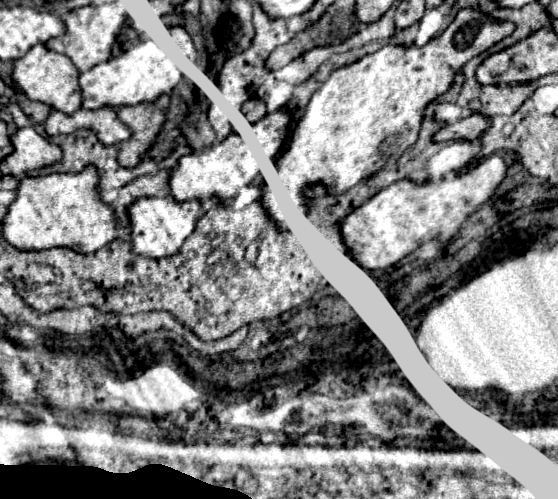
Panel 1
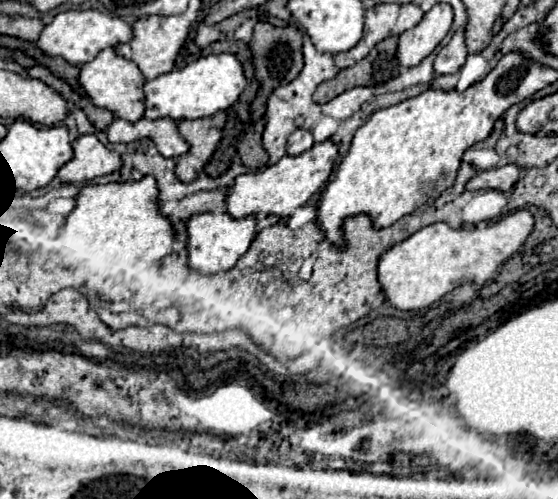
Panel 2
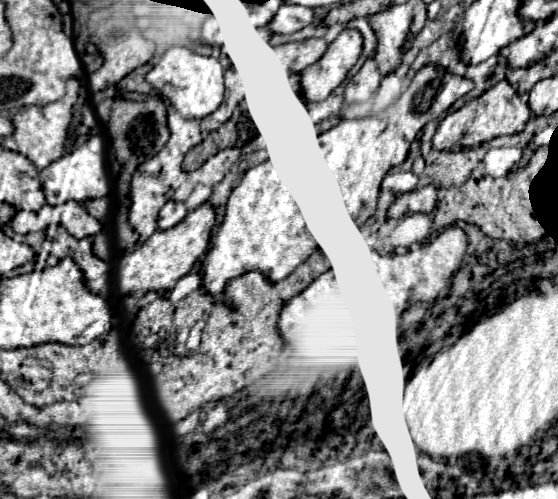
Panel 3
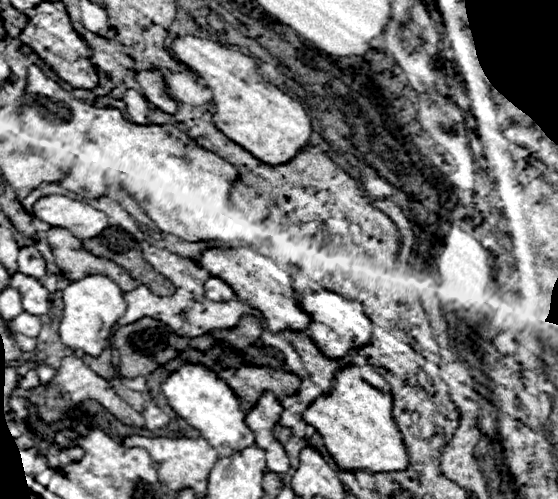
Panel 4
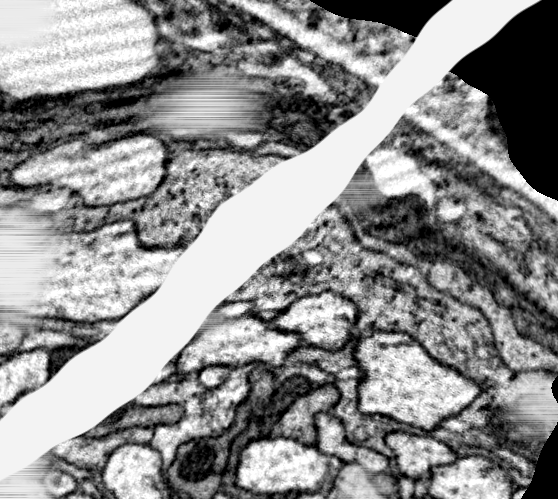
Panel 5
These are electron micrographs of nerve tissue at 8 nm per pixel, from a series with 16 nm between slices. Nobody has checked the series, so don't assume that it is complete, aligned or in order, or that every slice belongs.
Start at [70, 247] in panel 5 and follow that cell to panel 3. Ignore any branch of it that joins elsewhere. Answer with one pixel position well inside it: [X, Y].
[284, 209]

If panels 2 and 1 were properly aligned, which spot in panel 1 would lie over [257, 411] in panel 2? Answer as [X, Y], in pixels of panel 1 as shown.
[185, 390]

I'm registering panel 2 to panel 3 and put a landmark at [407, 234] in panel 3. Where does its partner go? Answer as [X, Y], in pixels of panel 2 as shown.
[478, 210]

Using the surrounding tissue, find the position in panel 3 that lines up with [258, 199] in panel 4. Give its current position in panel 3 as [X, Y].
[243, 294]

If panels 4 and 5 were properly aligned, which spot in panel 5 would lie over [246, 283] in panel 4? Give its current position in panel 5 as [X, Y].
[228, 349]

